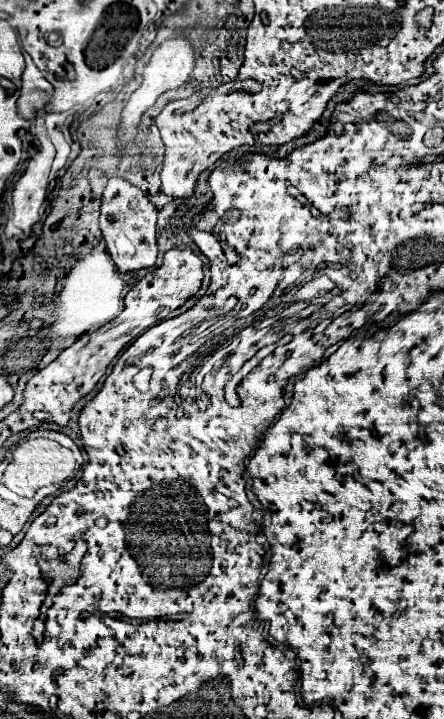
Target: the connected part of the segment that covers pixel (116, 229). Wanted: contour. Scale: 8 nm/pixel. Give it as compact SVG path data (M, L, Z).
M111 177L103 199L101 199L101 217L99 225L103 231L103 237L107 241L109 253L119 267L119 271L129 273L129 271L139 271L139 269L149 269L157 261L159 253L157 247L157 221L159 221L159 211L155 203L151 203L143 193L139 193L137 187L133 187L129 181Z

